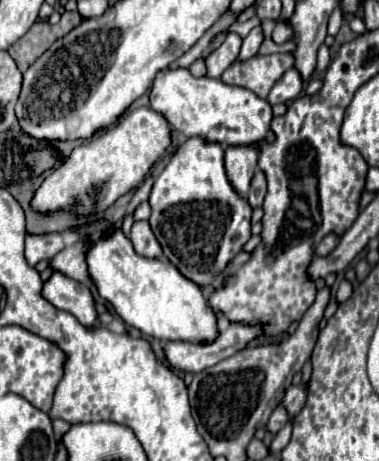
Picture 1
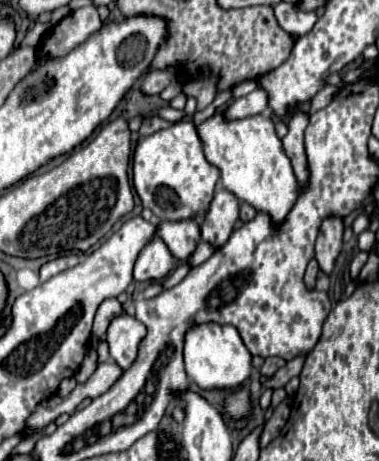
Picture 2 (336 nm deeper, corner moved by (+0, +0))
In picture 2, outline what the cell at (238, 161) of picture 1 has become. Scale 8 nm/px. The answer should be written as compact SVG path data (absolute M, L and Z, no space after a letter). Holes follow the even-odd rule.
M220 188L214 194L208 216L204 218L202 238L206 242L212 242L216 248L222 246L232 234L234 222L238 220L238 206L240 206L240 200L230 190Z

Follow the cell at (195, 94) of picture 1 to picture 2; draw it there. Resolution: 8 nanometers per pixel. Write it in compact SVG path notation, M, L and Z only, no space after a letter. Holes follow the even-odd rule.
M224 110L216 112L196 126L206 160L220 170L220 184L226 190L234 192L258 212L270 214L274 224L280 224L296 202L298 182L292 172L292 164L284 154L282 140L276 136L272 118L256 114L242 120L226 120L224 116Z

